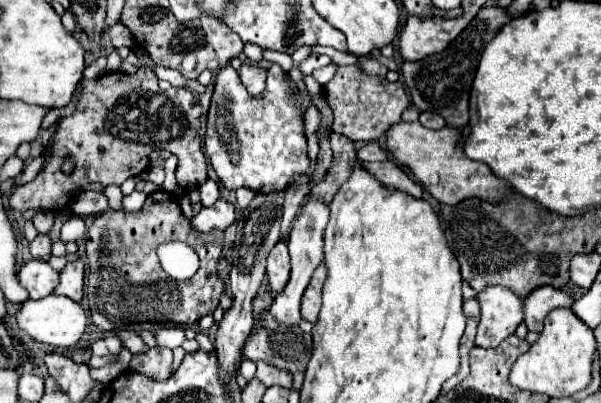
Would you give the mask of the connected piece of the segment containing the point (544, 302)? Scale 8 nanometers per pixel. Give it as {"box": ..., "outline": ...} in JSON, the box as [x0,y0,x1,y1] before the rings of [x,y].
{"box":[525,286,573,332],"outline":[[[541,286],[541,290],[533,290],[529,298],[525,298],[525,324],[533,332],[543,330],[543,320],[545,316],[555,310],[555,308],[571,308],[573,298],[563,292],[555,290],[551,286]]]}

